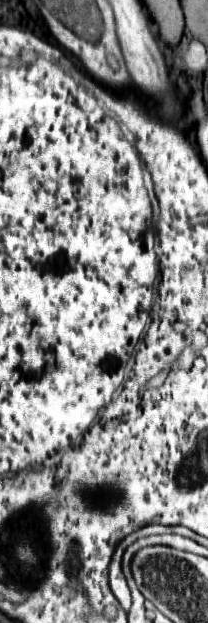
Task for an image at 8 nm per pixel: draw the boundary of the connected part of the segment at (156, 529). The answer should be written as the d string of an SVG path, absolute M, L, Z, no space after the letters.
M149 524L149 526L143 526L143 528L135 530L133 534L125 536L125 540L119 542L117 548L119 548L119 552L123 552L133 540L137 540L137 538L141 538L141 536L147 536L147 534L163 534L163 532L167 532L167 526L161 526L161 524Z

